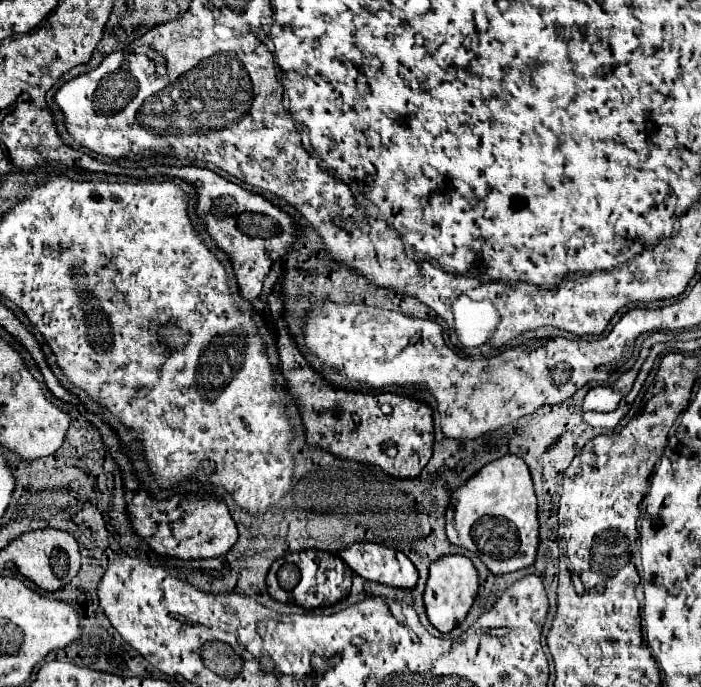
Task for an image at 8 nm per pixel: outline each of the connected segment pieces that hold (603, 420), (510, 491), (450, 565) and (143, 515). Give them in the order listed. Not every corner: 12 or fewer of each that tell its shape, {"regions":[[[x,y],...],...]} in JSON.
{"regions":[[[621,401],[611,413],[585,413],[591,427],[615,429],[627,415],[629,403]],[[505,455],[453,493],[449,541],[493,575],[531,567],[537,497]],[[463,555],[437,559],[423,595],[431,625],[467,617],[479,573]],[[123,469],[133,531],[157,555],[211,559],[235,545],[223,501],[153,499]]]}

